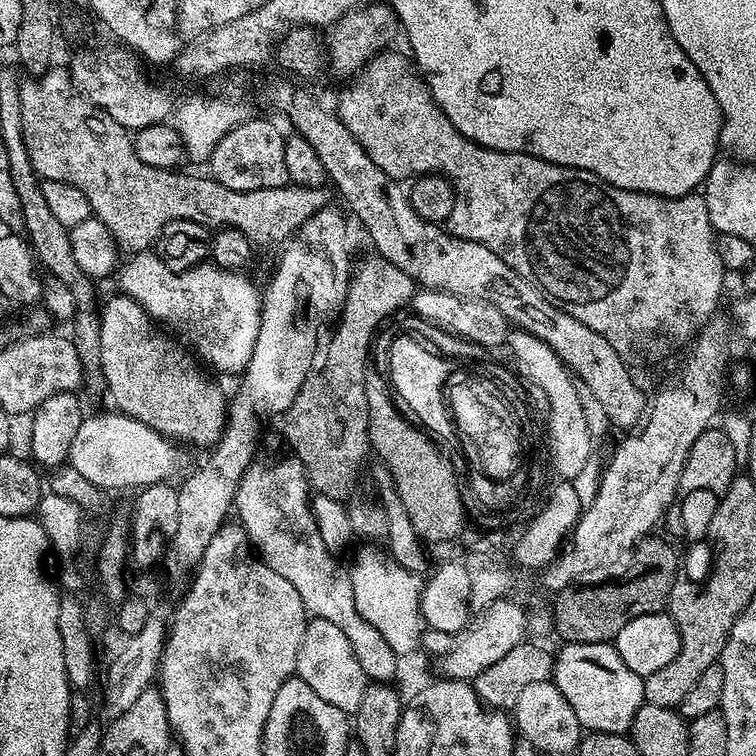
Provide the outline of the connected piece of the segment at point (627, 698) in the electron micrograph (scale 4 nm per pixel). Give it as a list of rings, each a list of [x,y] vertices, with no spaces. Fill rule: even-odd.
[[[611,643],[569,644],[554,656],[552,680],[562,698],[570,702],[578,714],[581,729],[588,732],[627,733],[634,722],[634,714],[644,705],[644,677],[634,674]]]

